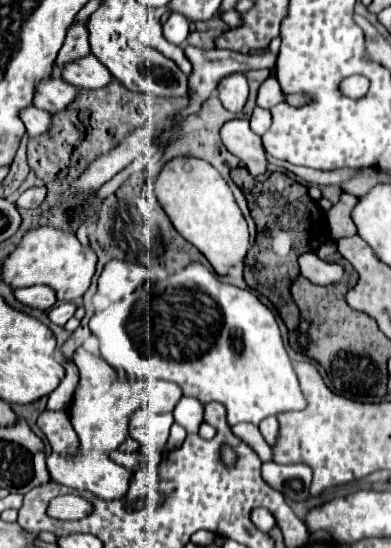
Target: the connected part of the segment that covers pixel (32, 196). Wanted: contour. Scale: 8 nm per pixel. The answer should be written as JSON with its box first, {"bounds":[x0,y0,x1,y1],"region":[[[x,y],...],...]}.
{"bounds":[16,186,48,208],"region":[[[32,186],[18,196],[16,204],[18,204],[18,208],[38,208],[44,202],[46,192],[48,192],[46,186]]]}

